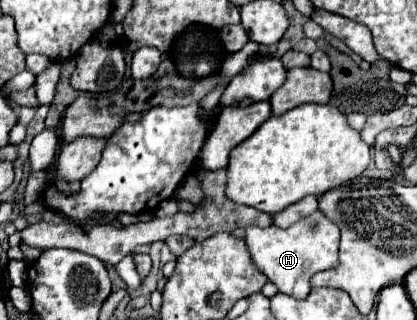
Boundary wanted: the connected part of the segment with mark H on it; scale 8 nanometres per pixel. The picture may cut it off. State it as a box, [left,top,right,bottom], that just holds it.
[244,211,340,299]

